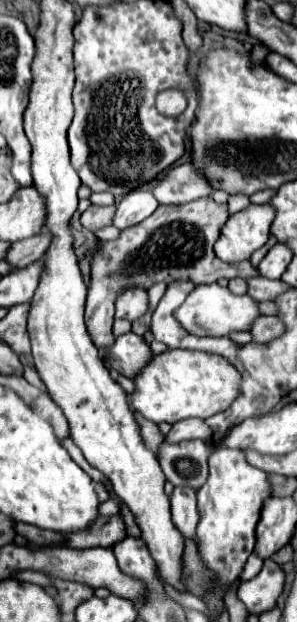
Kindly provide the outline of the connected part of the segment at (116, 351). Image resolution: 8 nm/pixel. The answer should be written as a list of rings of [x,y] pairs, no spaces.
[[[124,333],[104,349],[104,361],[124,377],[136,377],[152,359],[150,345],[136,333]]]

